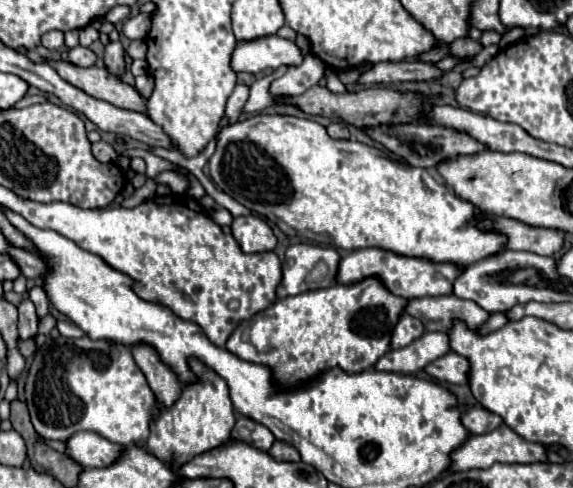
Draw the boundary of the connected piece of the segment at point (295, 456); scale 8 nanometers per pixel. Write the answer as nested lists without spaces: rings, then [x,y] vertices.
[[[275,440],[275,444],[271,446],[269,454],[271,454],[275,460],[287,460],[287,462],[299,462],[299,460],[301,460],[299,452],[297,452],[291,444],[287,444],[287,442],[283,442],[283,440]]]

